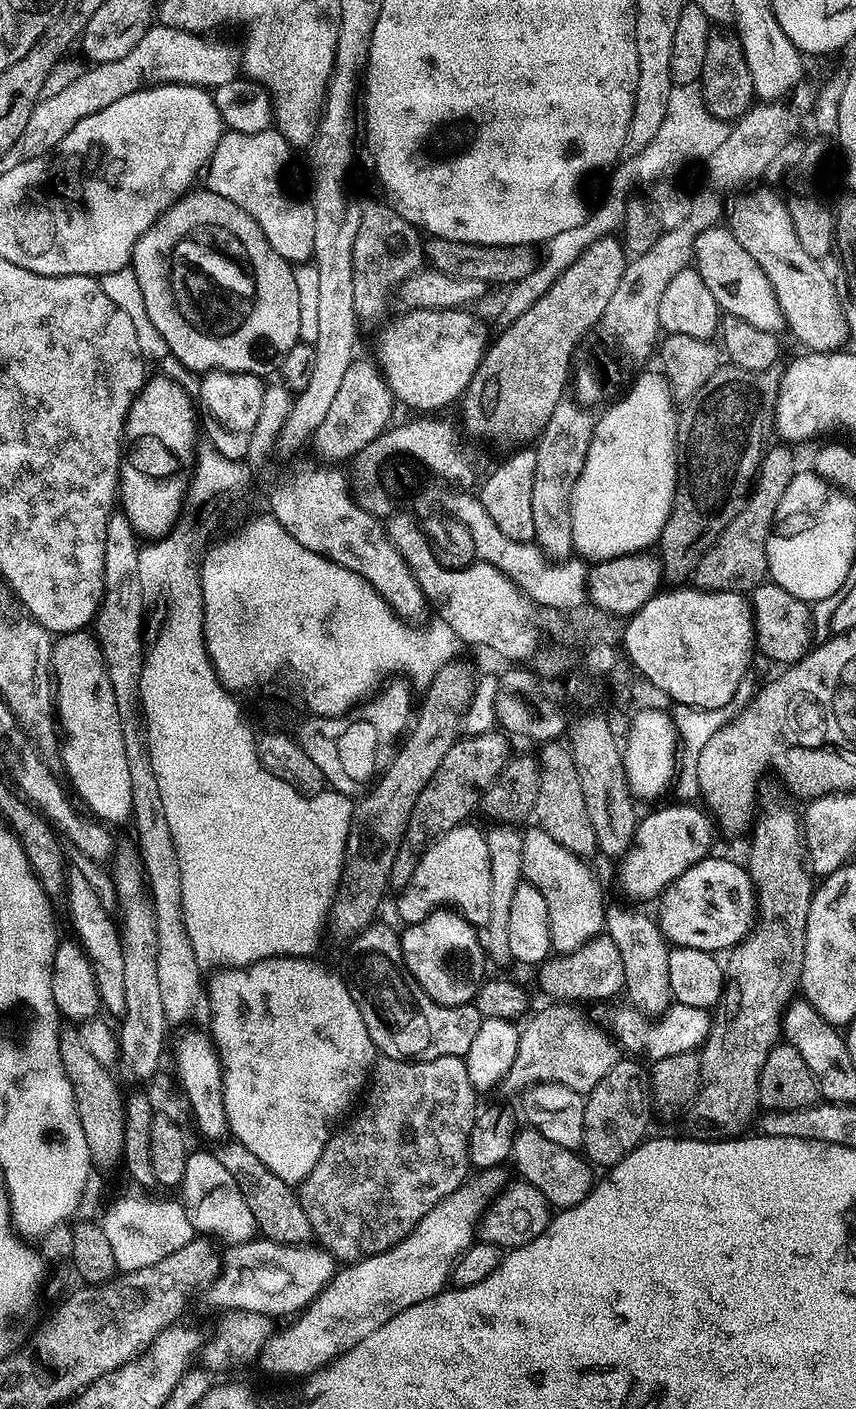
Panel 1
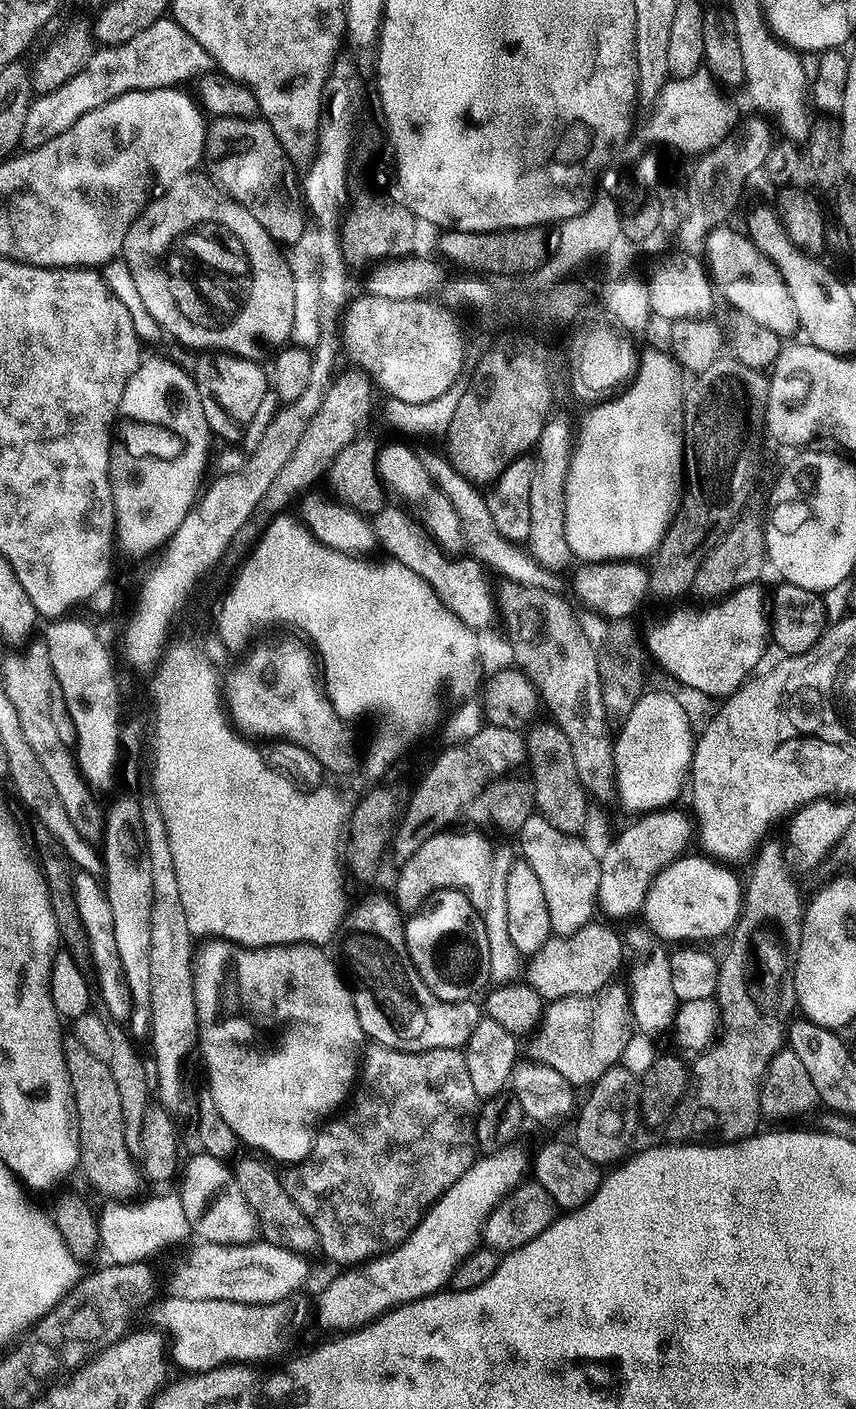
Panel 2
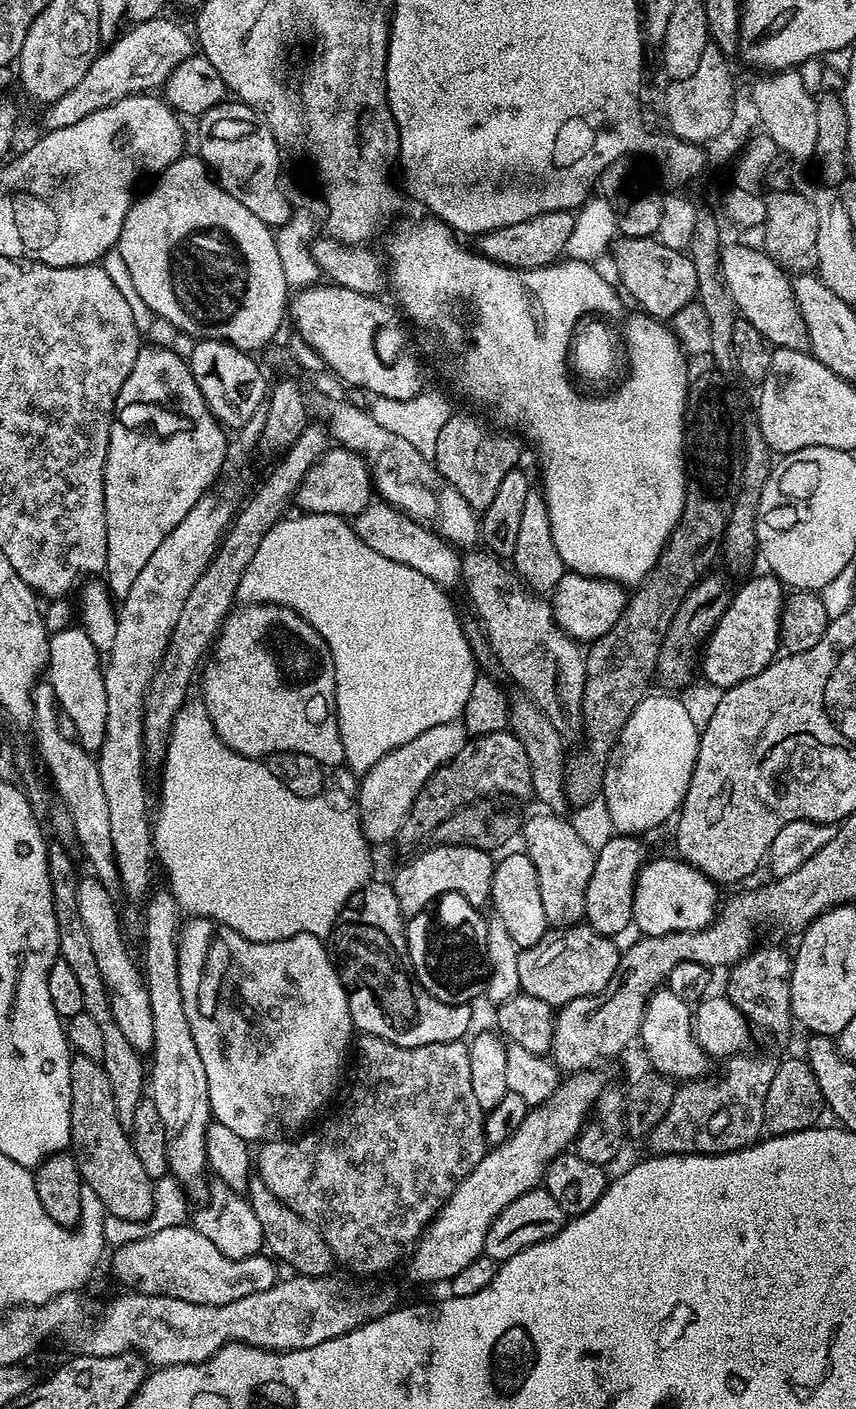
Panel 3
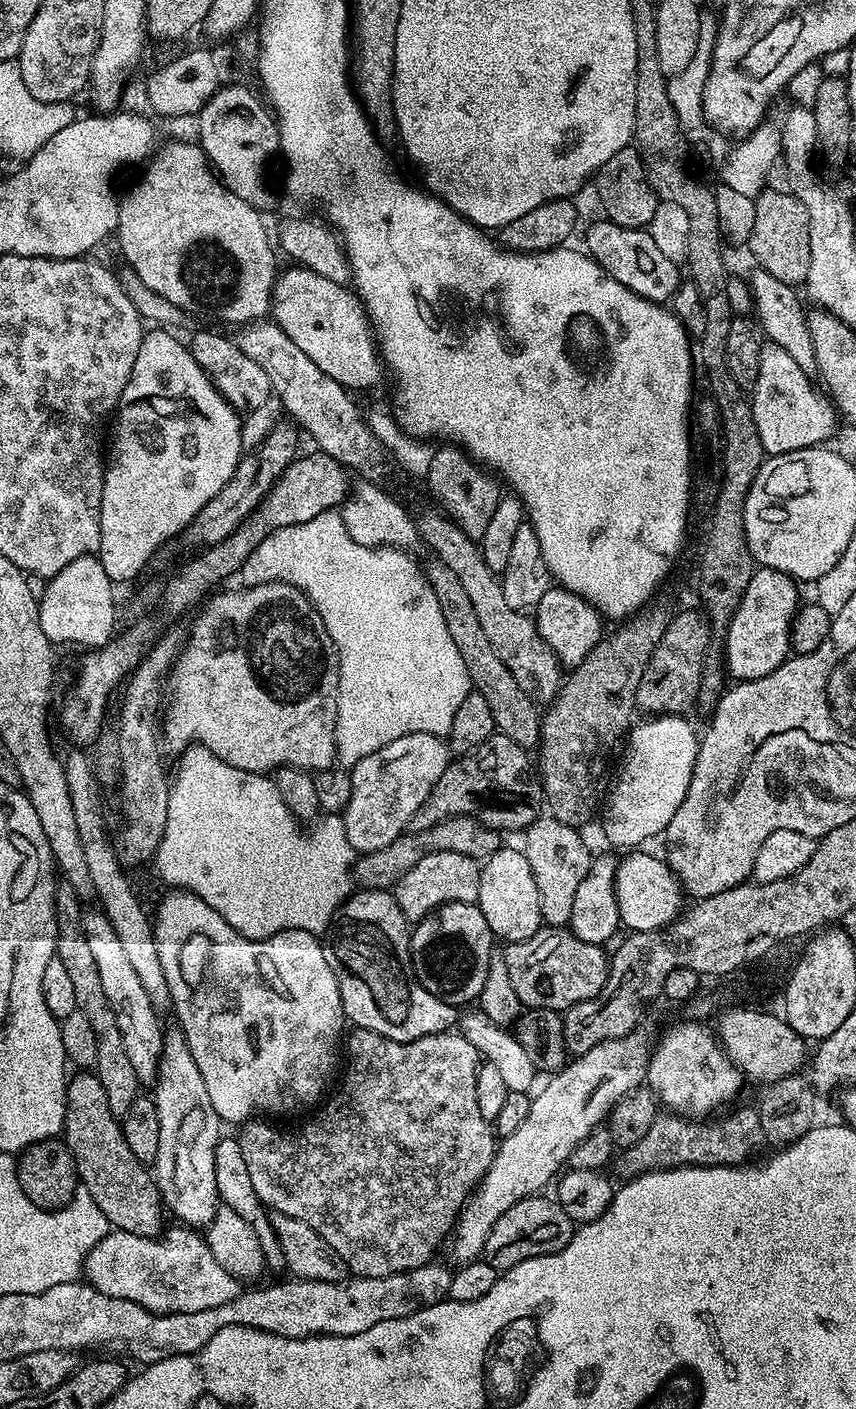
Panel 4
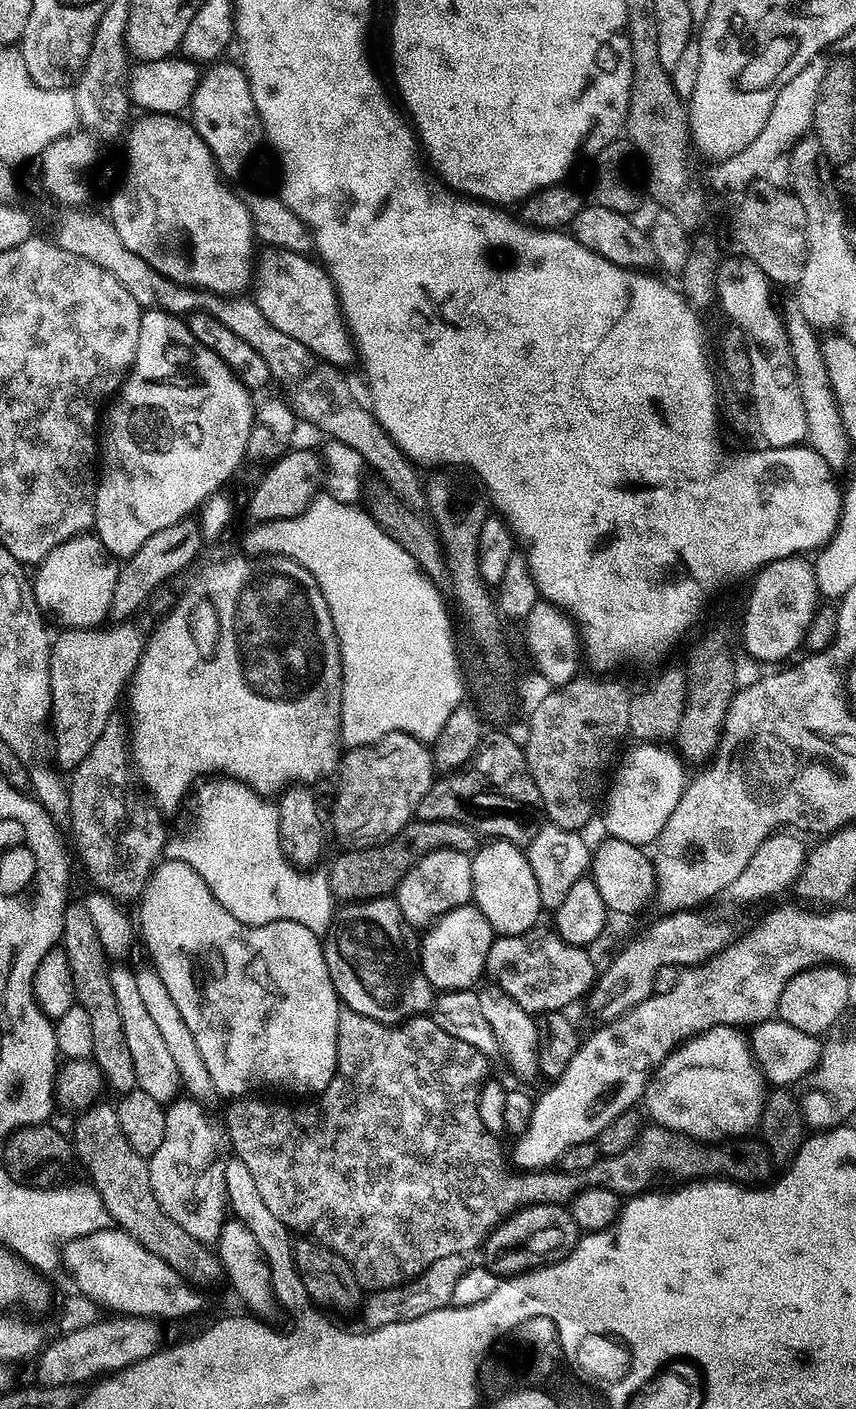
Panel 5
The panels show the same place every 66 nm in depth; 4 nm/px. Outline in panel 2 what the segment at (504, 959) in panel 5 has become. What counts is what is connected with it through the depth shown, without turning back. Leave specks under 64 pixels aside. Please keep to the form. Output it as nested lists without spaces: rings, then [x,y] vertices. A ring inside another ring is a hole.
[[[590,922],[569,936],[553,935],[526,964],[526,983],[545,1002],[561,1000],[567,996],[595,997],[613,983],[612,975],[624,960],[624,944],[620,936],[607,923]]]

